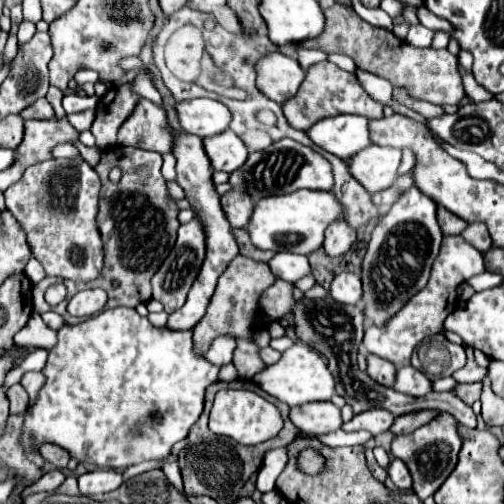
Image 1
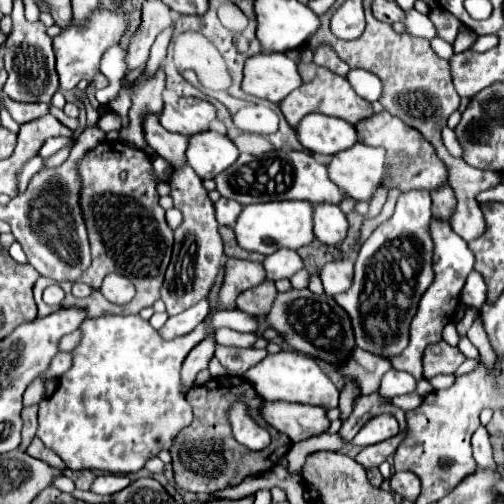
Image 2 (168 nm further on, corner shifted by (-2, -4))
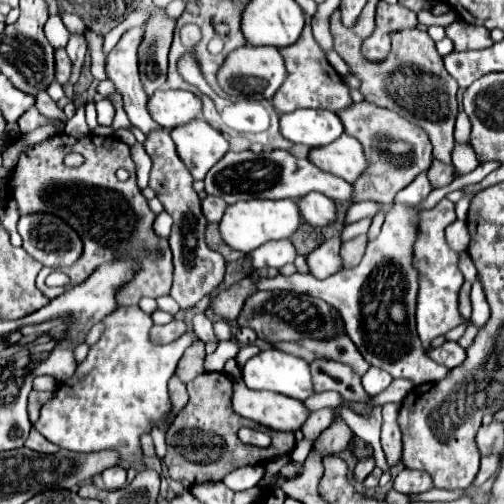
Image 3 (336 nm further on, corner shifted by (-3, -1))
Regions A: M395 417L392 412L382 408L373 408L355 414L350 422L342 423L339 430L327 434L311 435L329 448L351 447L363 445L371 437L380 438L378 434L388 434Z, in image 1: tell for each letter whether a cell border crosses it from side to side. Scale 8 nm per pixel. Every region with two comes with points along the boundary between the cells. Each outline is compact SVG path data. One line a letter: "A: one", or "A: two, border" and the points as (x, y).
A: two, border (341, 429), (348, 432), (366, 430), (371, 436)

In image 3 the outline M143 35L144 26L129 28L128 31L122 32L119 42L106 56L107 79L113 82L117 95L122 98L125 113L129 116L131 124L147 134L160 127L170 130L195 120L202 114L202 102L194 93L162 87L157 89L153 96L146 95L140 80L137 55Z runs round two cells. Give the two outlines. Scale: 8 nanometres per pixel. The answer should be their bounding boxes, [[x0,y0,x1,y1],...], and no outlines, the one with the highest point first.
[[105,26,160,134],[147,87,202,130]]

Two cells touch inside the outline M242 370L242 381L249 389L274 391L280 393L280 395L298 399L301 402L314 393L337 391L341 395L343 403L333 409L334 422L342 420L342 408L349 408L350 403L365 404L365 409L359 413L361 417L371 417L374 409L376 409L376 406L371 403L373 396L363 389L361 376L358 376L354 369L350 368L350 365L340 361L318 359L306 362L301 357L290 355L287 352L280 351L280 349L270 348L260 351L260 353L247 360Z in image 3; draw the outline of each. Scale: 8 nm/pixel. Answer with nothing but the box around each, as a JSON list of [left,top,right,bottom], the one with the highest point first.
[[242,348,314,402],[308,359,376,421]]

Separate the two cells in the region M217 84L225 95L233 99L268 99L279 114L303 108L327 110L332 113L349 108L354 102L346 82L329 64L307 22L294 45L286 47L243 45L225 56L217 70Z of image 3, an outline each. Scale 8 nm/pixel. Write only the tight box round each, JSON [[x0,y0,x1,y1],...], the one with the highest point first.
[[271,22,354,114],[216,44,287,101]]

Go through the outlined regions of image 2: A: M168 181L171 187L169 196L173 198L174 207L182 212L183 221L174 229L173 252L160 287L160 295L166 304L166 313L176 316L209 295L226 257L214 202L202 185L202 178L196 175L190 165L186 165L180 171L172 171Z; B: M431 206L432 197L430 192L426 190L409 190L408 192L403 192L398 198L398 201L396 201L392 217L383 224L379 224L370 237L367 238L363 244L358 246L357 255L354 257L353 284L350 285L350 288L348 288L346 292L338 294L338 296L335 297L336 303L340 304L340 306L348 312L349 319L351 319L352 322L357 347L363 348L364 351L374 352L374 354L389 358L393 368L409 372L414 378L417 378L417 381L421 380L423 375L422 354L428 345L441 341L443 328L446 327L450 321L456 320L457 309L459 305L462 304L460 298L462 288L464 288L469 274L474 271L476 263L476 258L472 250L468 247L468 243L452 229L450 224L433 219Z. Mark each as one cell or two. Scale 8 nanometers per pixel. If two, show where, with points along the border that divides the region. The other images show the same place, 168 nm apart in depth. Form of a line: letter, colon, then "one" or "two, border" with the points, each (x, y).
A: one
B: two, border (433, 219), (429, 233), (433, 244), (434, 277), (409, 321), (407, 343), (389, 359)

